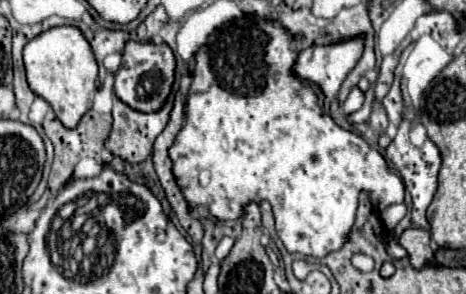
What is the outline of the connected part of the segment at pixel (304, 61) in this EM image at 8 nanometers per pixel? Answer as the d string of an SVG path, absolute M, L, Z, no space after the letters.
M340 42L338 46L312 46L298 54L292 74L300 80L314 82L324 92L326 104L332 104L346 74L358 62L362 46L358 42Z

